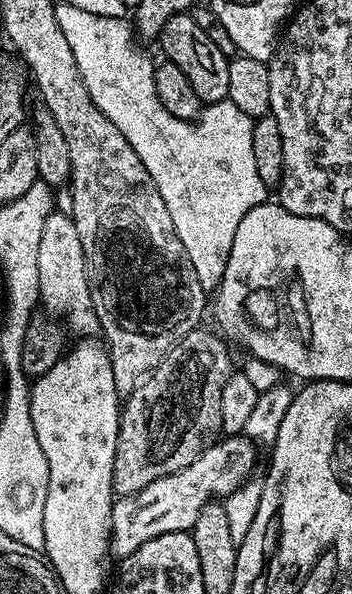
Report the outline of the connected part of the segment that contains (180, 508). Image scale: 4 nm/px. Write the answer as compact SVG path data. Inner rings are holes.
M244 434L227 435L208 447L192 464L152 481L140 492L115 497L110 517L110 553L116 559L129 559L136 548L168 532L193 531L203 504L220 500L236 491L256 466L257 445Z

